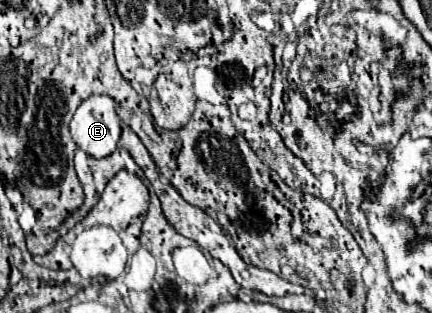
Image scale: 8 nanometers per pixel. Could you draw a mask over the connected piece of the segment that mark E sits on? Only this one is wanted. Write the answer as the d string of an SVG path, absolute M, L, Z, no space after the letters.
M105 94L89 96L87 100L83 100L79 104L79 108L71 120L71 138L91 158L101 160L115 152L119 136L121 136L121 118L117 114L117 108L119 108L119 104L111 96L105 96Z

